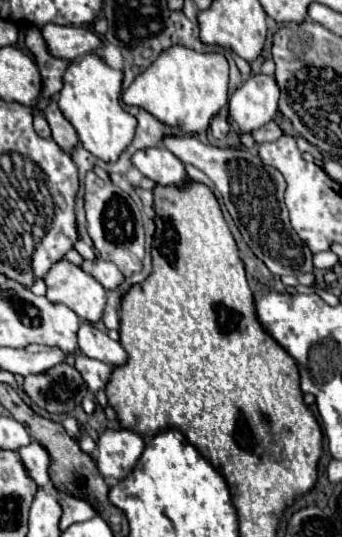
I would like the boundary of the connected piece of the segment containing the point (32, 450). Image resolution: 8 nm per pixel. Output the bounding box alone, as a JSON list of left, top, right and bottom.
[18,441,52,491]

